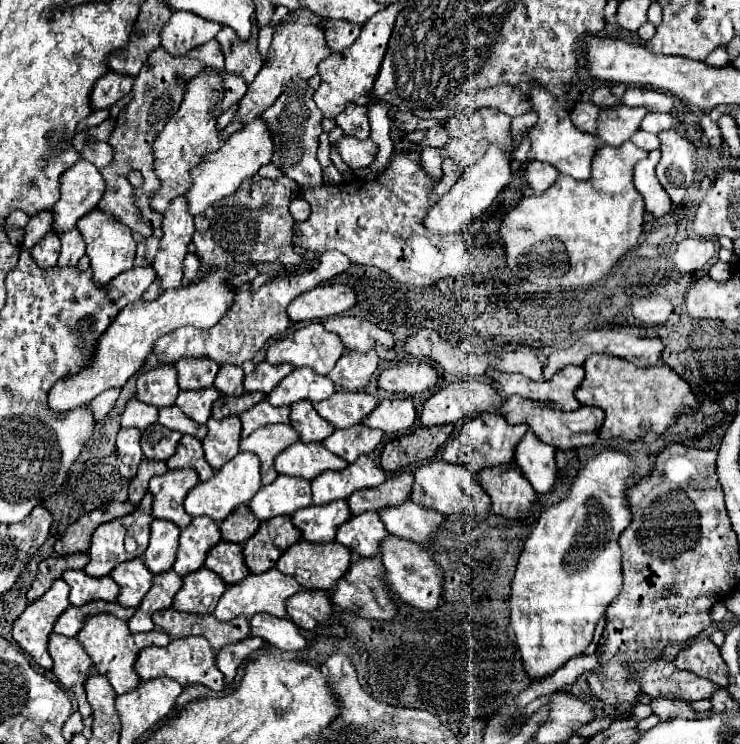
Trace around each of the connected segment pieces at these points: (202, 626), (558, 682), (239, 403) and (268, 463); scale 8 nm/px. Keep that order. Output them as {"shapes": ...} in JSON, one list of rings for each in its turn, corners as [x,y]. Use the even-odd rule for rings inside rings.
{"shapes":[[[[174,608],[154,612],[154,624],[160,626],[172,638],[186,638],[186,636],[204,636],[212,648],[218,652],[228,644],[244,640],[250,634],[248,618],[236,616],[230,622],[216,620],[214,614],[190,614],[178,612]]],[[[596,653],[581,654],[571,658],[562,668],[554,672],[543,681],[532,683],[523,690],[514,701],[516,706],[526,706],[533,700],[553,694],[562,689],[565,684],[574,683],[585,671],[602,673],[602,667]]],[[[254,392],[254,394],[242,394],[238,398],[230,398],[230,396],[222,396],[220,400],[216,400],[216,404],[212,406],[212,418],[220,420],[220,418],[226,418],[226,416],[238,416],[246,410],[250,410],[254,404],[258,404],[260,400],[264,400],[266,396],[260,394],[260,392]]],[[[266,424],[254,430],[248,438],[242,438],[240,450],[254,452],[260,458],[262,484],[270,484],[278,476],[274,470],[274,458],[296,440],[298,434],[290,424]]]]}

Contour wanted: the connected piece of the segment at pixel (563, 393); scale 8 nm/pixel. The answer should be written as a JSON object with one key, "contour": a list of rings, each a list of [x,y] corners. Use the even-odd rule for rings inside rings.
{"contour":[[[582,366],[560,368],[560,372],[556,372],[556,376],[552,376],[552,380],[544,380],[544,382],[534,382],[534,380],[526,378],[524,374],[518,374],[518,372],[510,374],[510,372],[494,370],[494,368],[488,368],[486,376],[492,378],[494,382],[498,382],[506,396],[520,394],[528,400],[544,402],[544,404],[550,404],[560,410],[576,410],[580,406],[574,392],[580,386],[580,382],[584,380]]]}

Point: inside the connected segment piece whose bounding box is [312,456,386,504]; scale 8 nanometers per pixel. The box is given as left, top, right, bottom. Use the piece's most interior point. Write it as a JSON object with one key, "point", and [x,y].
{"point":[334,484]}

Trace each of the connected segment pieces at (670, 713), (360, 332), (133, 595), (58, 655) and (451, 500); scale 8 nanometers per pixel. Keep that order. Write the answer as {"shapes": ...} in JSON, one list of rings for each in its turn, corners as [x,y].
{"shapes":[[[[660,696],[650,702],[654,714],[660,716],[660,720],[672,720],[676,716],[680,718],[698,718],[698,712],[692,708],[688,700],[680,700],[678,696]]],[[[334,316],[324,322],[324,328],[336,332],[348,350],[368,352],[376,342],[386,348],[394,346],[394,338],[388,330],[380,330],[368,320],[360,320],[356,316]]],[[[132,558],[128,562],[122,562],[116,566],[114,572],[110,572],[114,582],[120,586],[118,602],[122,606],[140,606],[142,598],[152,586],[152,572],[146,568],[146,564],[140,558]]],[[[52,634],[48,640],[48,652],[54,660],[52,674],[58,678],[58,682],[72,690],[76,700],[78,700],[78,710],[86,718],[90,716],[90,704],[86,700],[84,692],[84,680],[90,674],[92,660],[88,658],[86,650],[80,646],[76,638],[66,638],[66,636],[56,636]]],[[[444,460],[428,462],[428,464],[414,470],[412,500],[422,506],[434,508],[442,514],[464,512],[464,514],[474,514],[474,516],[482,518],[490,510],[490,498],[482,490],[482,486],[474,480],[474,476],[462,464],[448,464]]]]}

